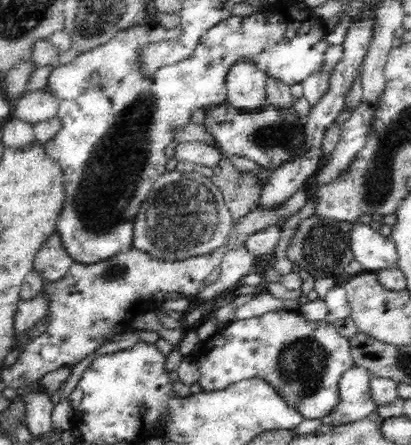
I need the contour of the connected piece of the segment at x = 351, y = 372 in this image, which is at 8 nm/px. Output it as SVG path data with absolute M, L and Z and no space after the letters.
M362 366L347 369L338 382L339 403L322 423L339 426L367 418L377 408L369 386L371 376L371 372Z

